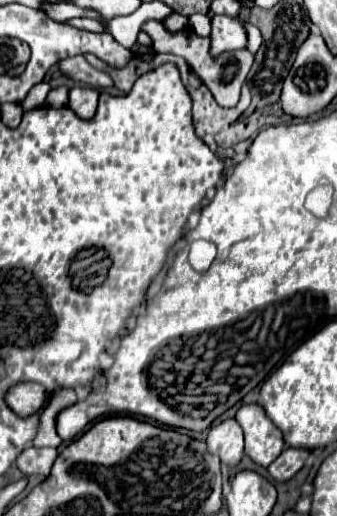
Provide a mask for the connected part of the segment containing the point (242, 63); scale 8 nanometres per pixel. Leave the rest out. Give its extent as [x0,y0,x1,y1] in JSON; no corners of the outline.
[142,21,254,107]

